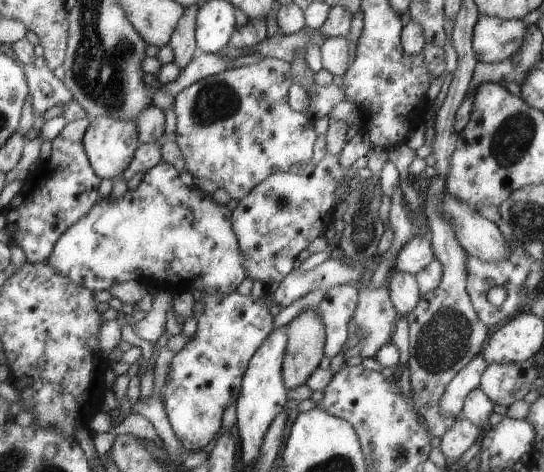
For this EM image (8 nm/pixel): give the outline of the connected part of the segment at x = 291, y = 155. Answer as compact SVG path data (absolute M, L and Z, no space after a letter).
M264 57L263 60L260 60L255 64L236 68L232 67L231 69L223 70L222 72L207 76L206 78L201 78L184 88L184 90L181 90L179 94L175 96L174 101L174 112L176 113L177 124L175 138L173 139L177 142L182 152L182 156L184 156L185 170L188 170L188 172L190 172L192 176L196 176L196 178L206 178L206 180L214 182L217 188L224 188L224 190L230 194L231 198L240 200L259 182L268 178L270 174L286 173L290 170L292 164L298 164L305 160L312 159L313 153L315 152L314 142L316 142L317 138L315 132L316 122L313 119L308 118L308 116L306 116L307 113L296 112L296 110L293 110L290 106L290 103L288 102L288 92L293 83L291 63L286 62L285 60Z

